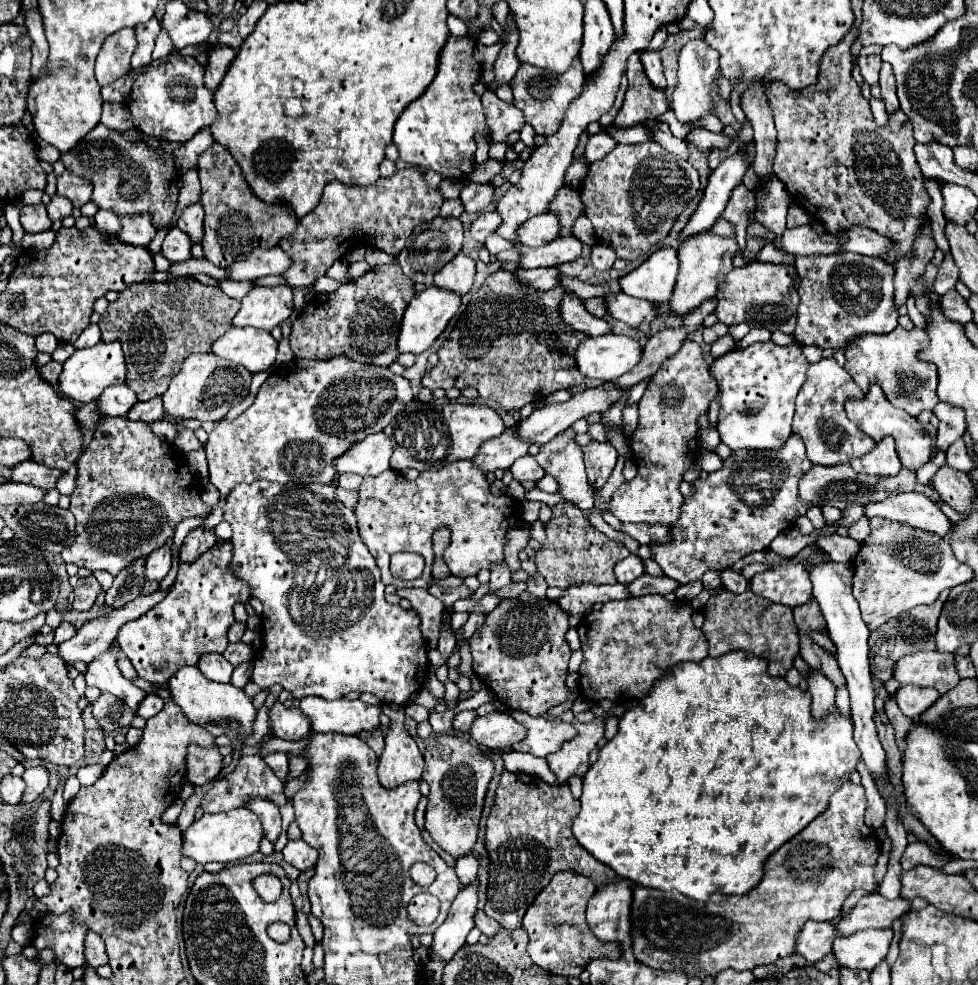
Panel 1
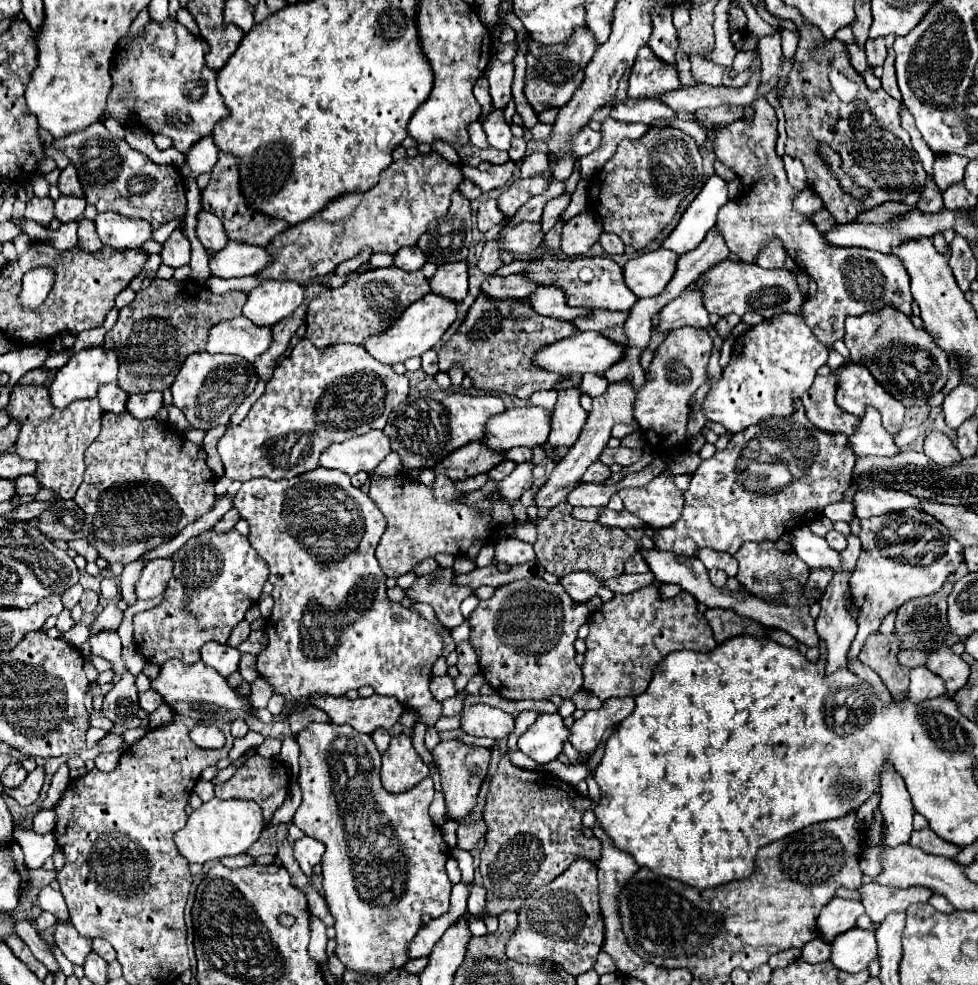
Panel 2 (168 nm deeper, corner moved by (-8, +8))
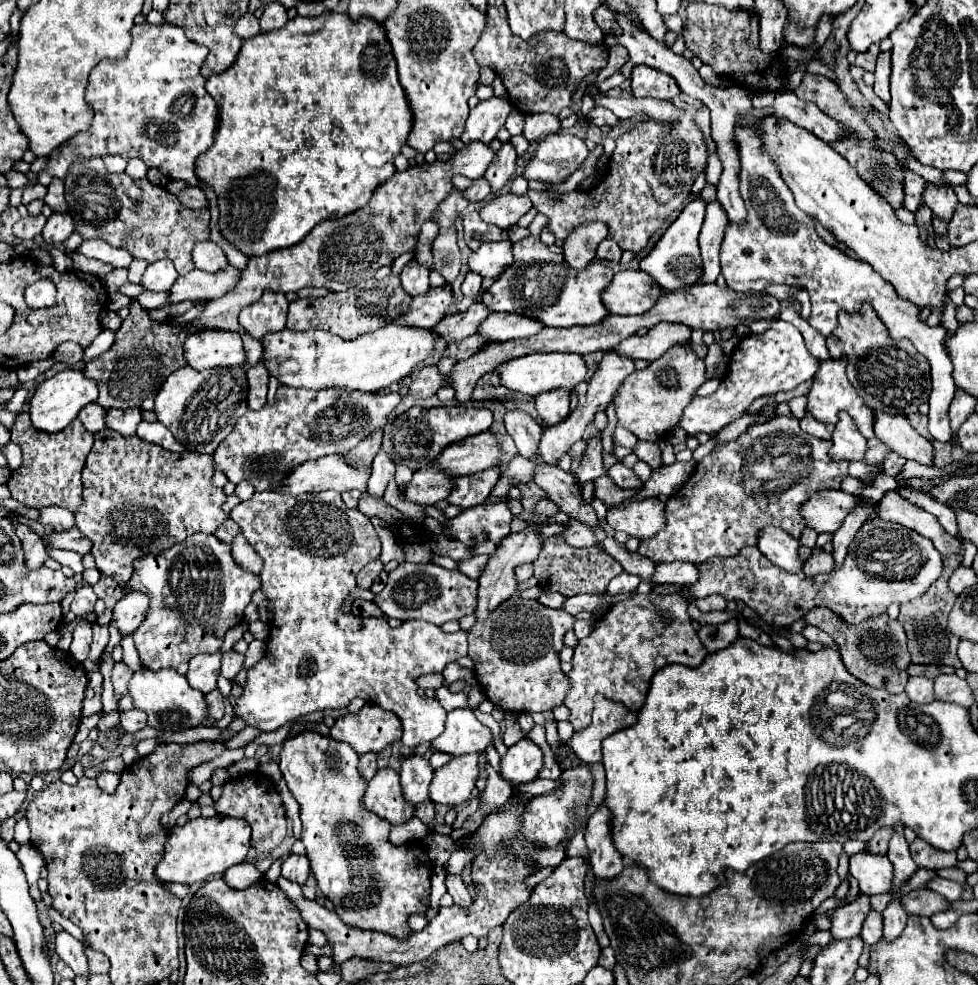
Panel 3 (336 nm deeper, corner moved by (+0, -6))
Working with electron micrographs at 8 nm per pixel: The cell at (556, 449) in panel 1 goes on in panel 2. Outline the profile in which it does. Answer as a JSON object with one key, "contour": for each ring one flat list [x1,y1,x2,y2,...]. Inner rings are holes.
{"contour":[[579,388,559,390,553,418,551,418,551,446,573,446,579,438,583,424,587,422,587,412,579,404]]}

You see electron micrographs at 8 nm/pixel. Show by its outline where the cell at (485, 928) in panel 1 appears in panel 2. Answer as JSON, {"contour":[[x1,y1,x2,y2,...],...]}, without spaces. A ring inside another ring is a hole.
{"contour":[[473,884,471,886,471,894,469,894,469,898,467,898,467,910,473,914,473,916,481,916,481,914,485,914,485,888,481,888,481,886,477,886,477,884]]}

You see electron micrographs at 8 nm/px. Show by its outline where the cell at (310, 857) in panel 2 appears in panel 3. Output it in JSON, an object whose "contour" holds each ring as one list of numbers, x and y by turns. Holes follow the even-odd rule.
{"contour":[[289,854,289,858,281,864,281,874,297,884,305,884,305,880,309,878,311,870,309,870,309,860,307,856,299,856,299,854]]}

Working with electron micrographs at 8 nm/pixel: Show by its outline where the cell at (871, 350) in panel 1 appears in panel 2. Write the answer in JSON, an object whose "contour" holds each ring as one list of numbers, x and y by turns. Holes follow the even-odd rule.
{"contour":[[891,306,861,316,847,316,843,342,849,348,851,358,861,362,873,378,907,408,927,404,927,400,941,392,947,382,947,352,943,352,925,330,915,328,907,316]]}

